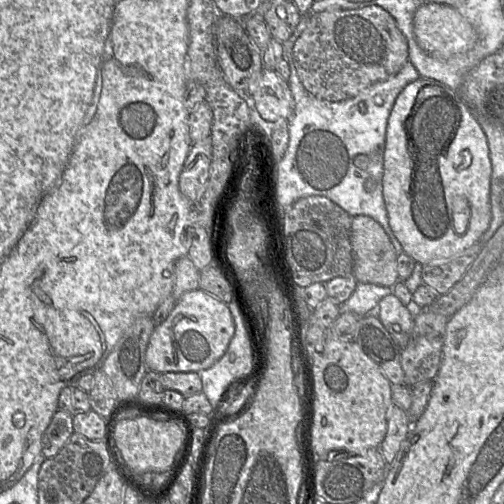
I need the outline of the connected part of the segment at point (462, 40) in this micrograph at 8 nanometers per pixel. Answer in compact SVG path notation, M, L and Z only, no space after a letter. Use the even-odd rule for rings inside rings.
M423 3L413 18L413 33L418 46L427 54L448 59L472 49L477 35L472 25L459 13L457 8L440 3Z

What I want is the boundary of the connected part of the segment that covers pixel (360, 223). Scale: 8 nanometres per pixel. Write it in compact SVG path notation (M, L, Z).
M367 215L352 217L350 243L353 251L353 276L357 282L393 287L399 280L397 254L379 222Z

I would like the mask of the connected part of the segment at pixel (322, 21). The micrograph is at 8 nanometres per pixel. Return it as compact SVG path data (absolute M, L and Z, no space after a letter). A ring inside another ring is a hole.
M377 5L314 14L296 40L293 61L303 87L315 97L342 101L399 72L409 61L408 43L392 15Z

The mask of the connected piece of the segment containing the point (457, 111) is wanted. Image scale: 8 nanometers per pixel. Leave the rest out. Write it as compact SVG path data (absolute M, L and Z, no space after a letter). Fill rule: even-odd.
M419 77L406 85L397 96L388 118L383 165L383 197L388 214L388 223L395 237L400 242L403 251L413 258L415 262L428 264L434 259L450 258L480 241L481 236L485 233L491 221L490 180L492 166L486 134L478 123L474 112L462 99L459 91L454 91L440 81L424 77ZM456 197L464 197L469 204L468 225L463 234L457 233L453 226L453 201Z

